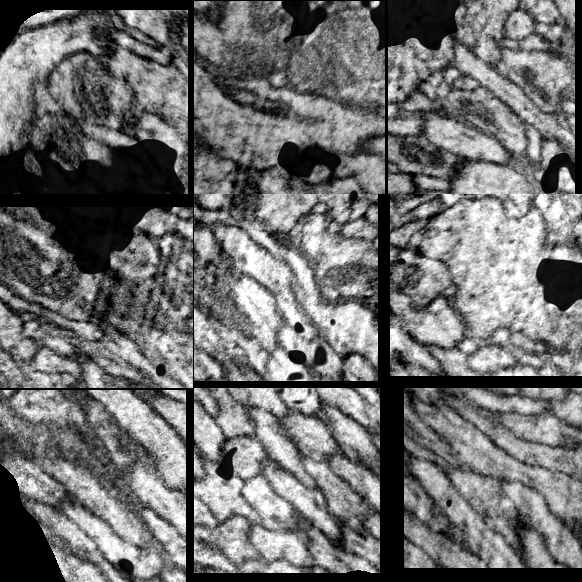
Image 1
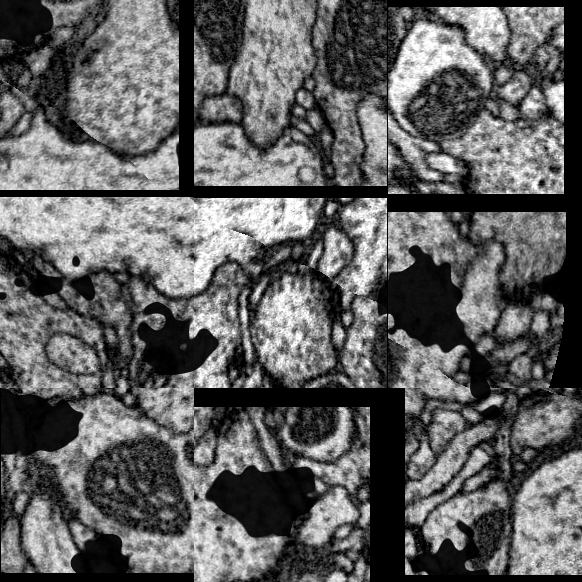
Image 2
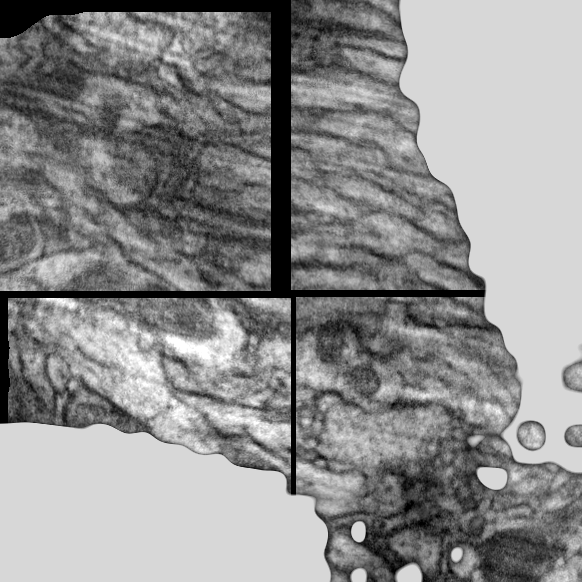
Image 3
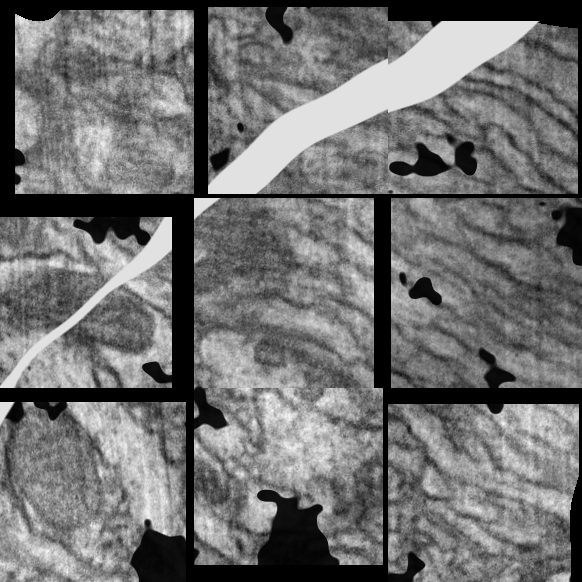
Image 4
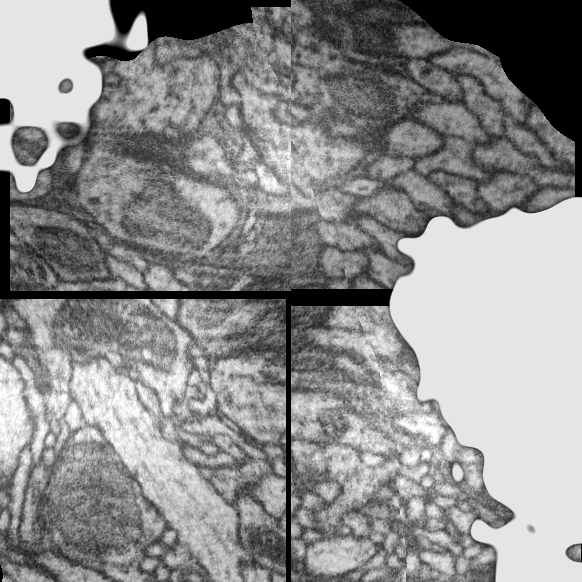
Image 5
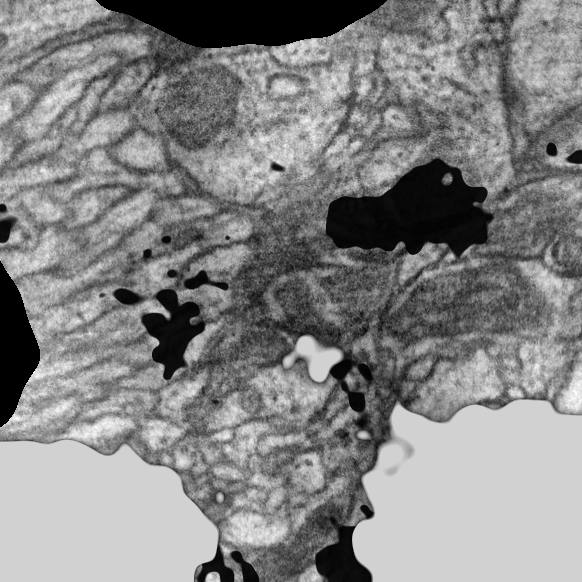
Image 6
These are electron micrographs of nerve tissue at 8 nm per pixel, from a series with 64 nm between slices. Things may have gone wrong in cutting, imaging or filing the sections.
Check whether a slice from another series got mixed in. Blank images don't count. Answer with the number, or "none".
2

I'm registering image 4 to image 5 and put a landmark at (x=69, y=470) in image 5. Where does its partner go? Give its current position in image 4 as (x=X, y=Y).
(x=27, y=434)

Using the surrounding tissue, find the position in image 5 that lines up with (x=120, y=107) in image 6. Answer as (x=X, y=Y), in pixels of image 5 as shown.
(x=443, y=103)

